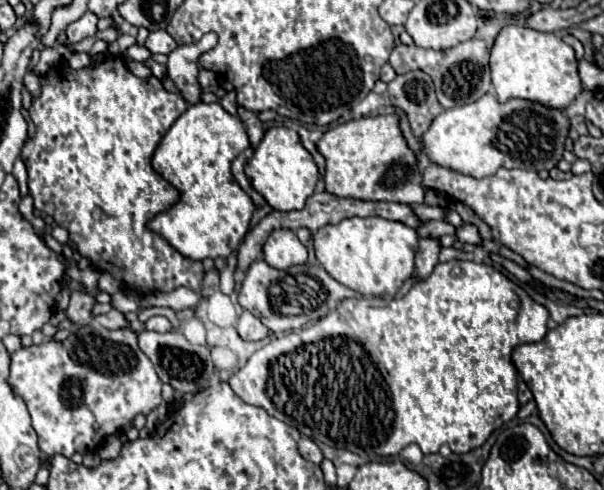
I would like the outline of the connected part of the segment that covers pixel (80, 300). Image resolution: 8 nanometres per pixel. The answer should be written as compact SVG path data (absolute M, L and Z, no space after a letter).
M73 292L73 294L71 294L71 302L69 302L65 314L67 314L67 318L69 318L73 324L77 324L77 326L87 326L87 324L93 320L93 316L91 316L93 304L95 304L95 298L93 298L93 296L87 296L87 294L83 294L83 292Z

